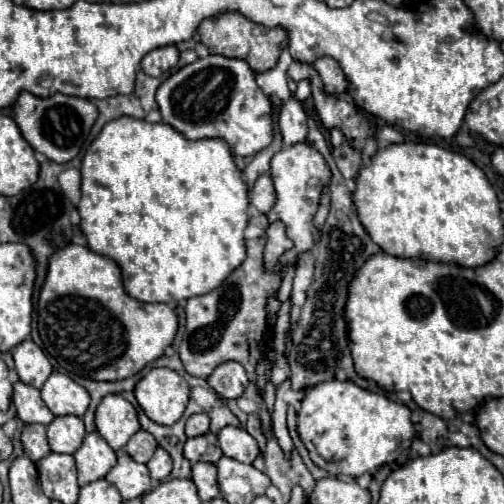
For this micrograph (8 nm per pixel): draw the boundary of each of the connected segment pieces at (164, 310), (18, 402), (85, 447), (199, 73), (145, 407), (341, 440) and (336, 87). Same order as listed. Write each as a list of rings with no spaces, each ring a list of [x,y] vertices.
[[[66,245],[48,259],[48,271],[36,303],[38,331],[44,349],[56,363],[72,375],[96,381],[116,381],[138,373],[146,363],[158,359],[178,331],[178,317],[166,303],[142,303],[128,297],[122,289],[120,267],[104,255],[82,245]]]
[[[22,381],[14,383],[14,395],[12,401],[18,409],[18,417],[24,423],[40,423],[40,425],[48,425],[54,415],[50,413],[50,409],[44,405],[40,391],[32,385],[26,385]]]
[[[88,433],[84,437],[84,443],[74,453],[74,459],[78,467],[80,485],[102,479],[116,465],[116,453],[98,433]]]
[[[208,55],[190,65],[184,65],[176,73],[172,73],[156,91],[156,101],[162,113],[162,121],[172,125],[188,139],[206,139],[218,137],[230,145],[234,155],[254,155],[260,149],[268,147],[272,141],[272,105],[270,99],[258,89],[254,81],[254,71],[242,59],[228,59],[222,55]]]
[[[154,367],[134,387],[142,411],[160,425],[176,423],[188,403],[190,385],[172,369]]]
[[[324,381],[312,387],[306,397],[302,399],[300,411],[298,411],[298,435],[302,443],[306,445],[310,459],[320,467],[326,469],[332,475],[350,475],[358,477],[366,471],[374,473],[380,465],[392,463],[402,451],[406,451],[416,435],[414,425],[410,421],[410,409],[402,403],[390,401],[384,395],[360,389],[358,385],[350,381]]]
[[[318,57],[314,61],[314,69],[322,77],[324,89],[328,93],[344,93],[348,89],[348,81],[346,81],[340,65],[332,57]]]

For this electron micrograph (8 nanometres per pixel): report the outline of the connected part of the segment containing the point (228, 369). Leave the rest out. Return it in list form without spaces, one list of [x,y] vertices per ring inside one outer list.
[[[236,361],[222,363],[208,377],[208,385],[224,399],[238,399],[248,383],[250,381],[246,377],[244,367],[240,363],[236,363]]]

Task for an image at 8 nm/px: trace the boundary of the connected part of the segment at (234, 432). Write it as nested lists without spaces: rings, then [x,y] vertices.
[[[224,427],[218,435],[218,443],[226,457],[232,457],[242,463],[252,463],[260,455],[256,439],[240,427]]]

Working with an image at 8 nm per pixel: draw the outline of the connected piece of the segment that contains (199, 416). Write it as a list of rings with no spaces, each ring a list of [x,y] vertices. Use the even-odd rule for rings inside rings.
[[[196,413],[196,415],[188,417],[188,421],[186,421],[186,435],[188,437],[206,435],[208,433],[208,425],[210,425],[210,417],[206,413]]]

